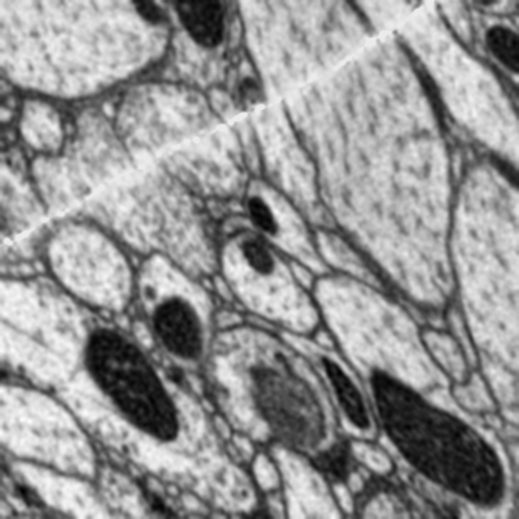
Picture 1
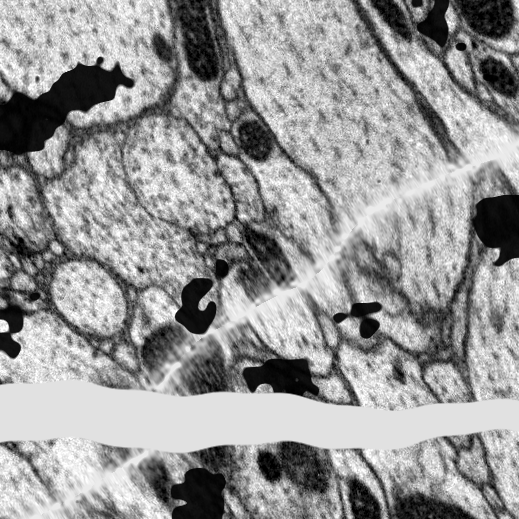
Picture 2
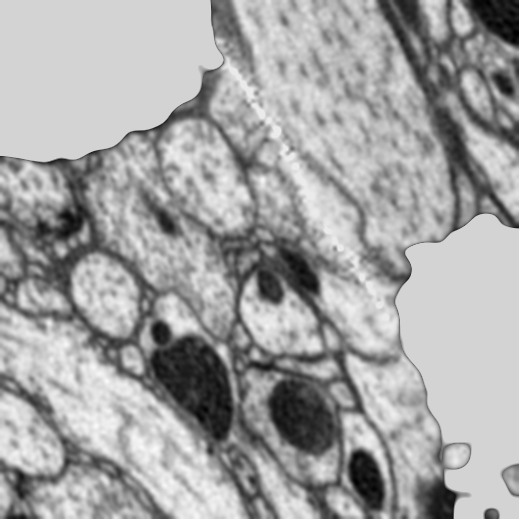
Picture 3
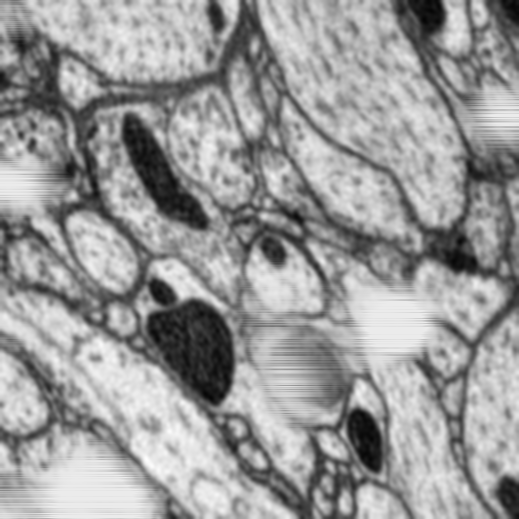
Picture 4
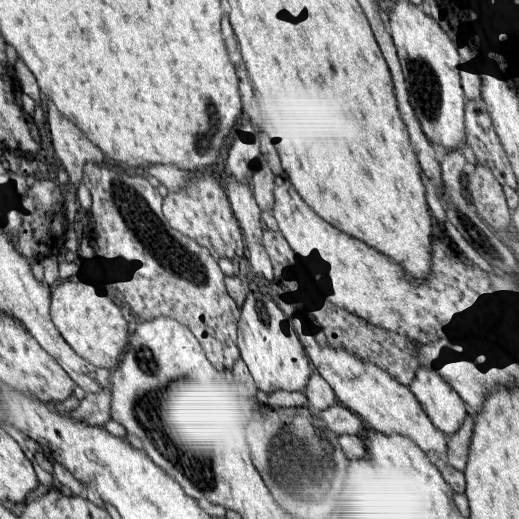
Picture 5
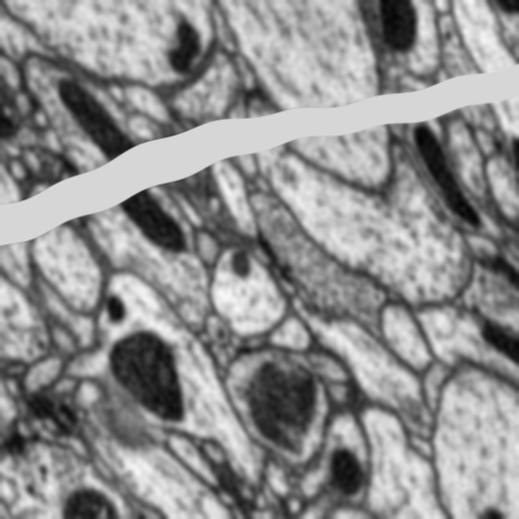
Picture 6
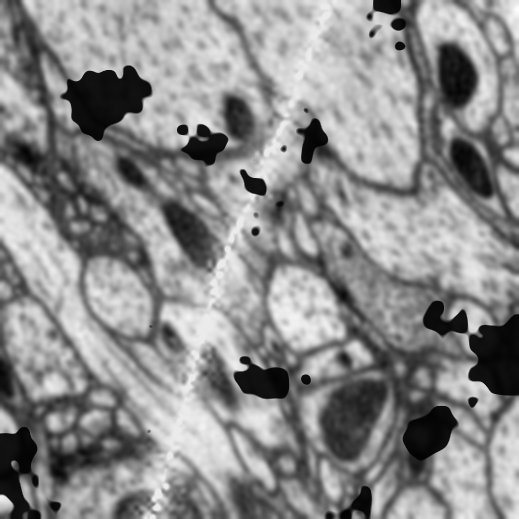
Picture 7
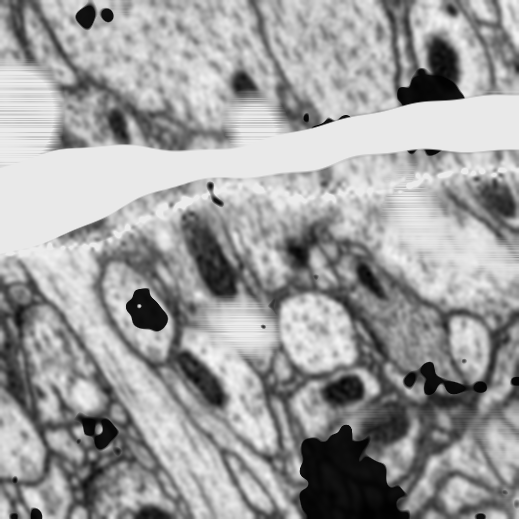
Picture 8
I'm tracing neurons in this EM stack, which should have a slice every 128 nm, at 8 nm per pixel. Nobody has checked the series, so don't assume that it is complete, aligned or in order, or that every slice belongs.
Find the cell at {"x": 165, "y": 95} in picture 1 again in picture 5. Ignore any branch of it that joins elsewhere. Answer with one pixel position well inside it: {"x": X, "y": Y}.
{"x": 201, "y": 212}

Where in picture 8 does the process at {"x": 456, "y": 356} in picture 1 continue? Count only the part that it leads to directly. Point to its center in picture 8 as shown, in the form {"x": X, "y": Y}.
{"x": 473, "y": 347}

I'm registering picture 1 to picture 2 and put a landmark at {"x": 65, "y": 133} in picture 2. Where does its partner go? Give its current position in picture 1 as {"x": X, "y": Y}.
{"x": 58, "y": 109}

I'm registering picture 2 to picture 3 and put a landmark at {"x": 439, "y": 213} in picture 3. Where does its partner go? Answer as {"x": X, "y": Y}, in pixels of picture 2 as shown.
{"x": 450, "y": 200}

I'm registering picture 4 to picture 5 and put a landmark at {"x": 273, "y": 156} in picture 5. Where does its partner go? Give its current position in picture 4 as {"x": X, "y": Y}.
{"x": 287, "y": 85}

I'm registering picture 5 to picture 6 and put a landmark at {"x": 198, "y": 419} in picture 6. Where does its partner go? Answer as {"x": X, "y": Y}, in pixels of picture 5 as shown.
{"x": 229, "y": 486}

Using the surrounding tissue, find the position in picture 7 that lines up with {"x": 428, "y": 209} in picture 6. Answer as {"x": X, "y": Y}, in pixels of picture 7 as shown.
{"x": 467, "y": 216}

